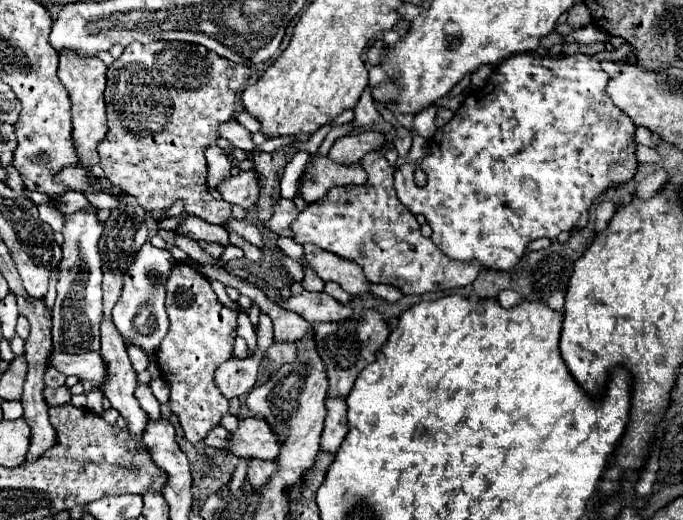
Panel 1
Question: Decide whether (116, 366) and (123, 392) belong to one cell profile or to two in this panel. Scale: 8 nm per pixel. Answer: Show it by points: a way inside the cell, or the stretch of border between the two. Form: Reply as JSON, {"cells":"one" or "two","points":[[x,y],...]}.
{"cells":"one","points":[[121,375]]}

